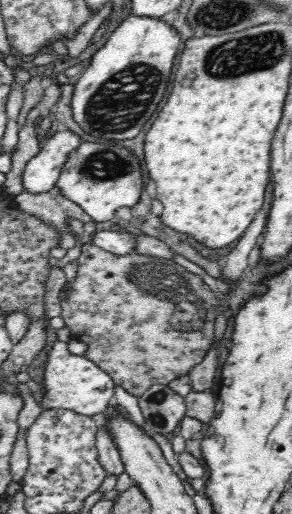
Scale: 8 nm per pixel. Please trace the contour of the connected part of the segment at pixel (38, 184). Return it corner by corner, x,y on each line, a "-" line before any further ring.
59,127
50,131
49,137
42,143
40,152
25,165
22,186
29,195
46,193
56,187
60,167
68,155
82,144
80,137
72,131

